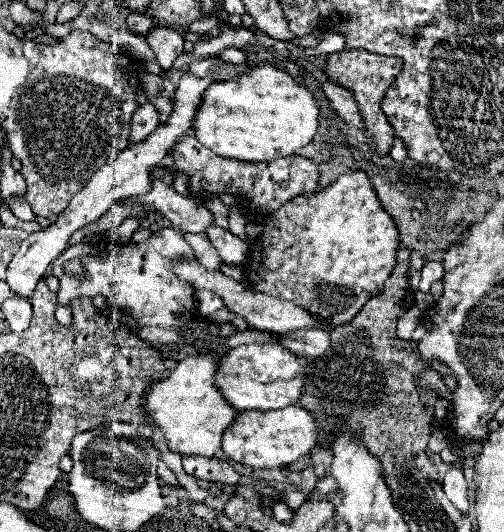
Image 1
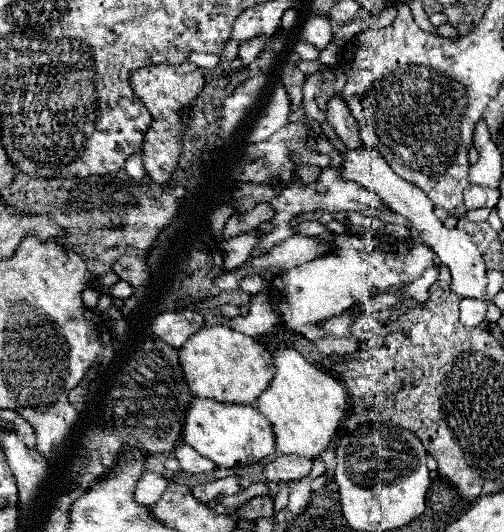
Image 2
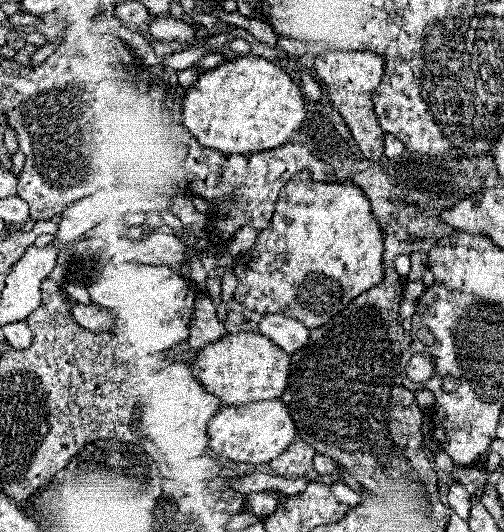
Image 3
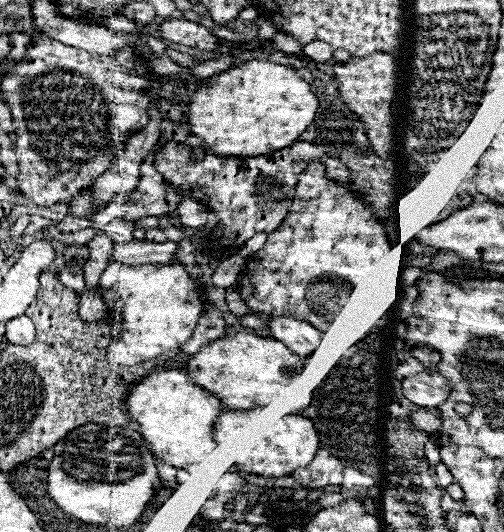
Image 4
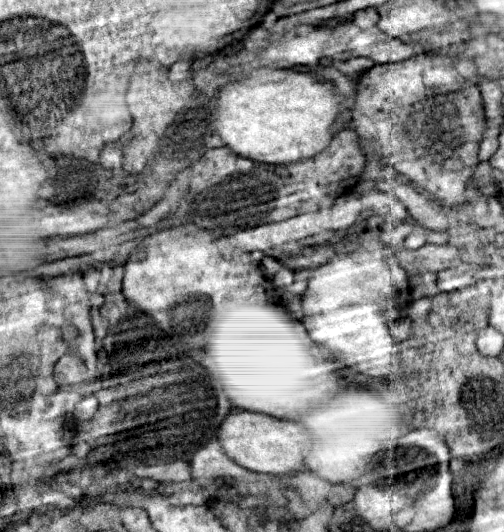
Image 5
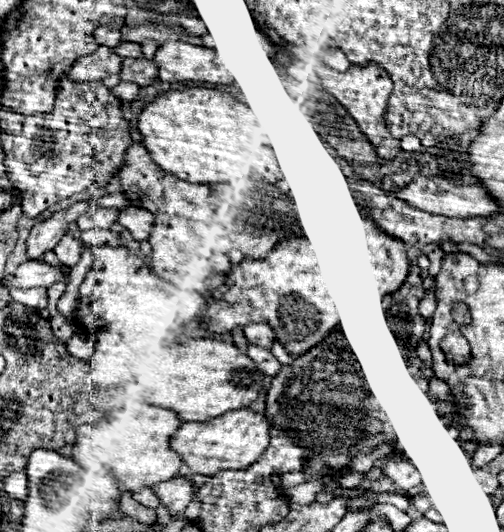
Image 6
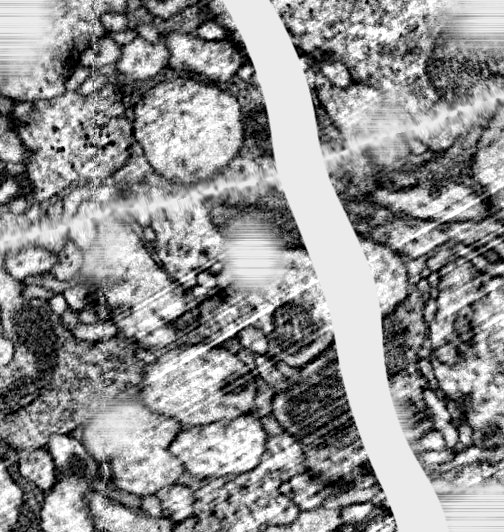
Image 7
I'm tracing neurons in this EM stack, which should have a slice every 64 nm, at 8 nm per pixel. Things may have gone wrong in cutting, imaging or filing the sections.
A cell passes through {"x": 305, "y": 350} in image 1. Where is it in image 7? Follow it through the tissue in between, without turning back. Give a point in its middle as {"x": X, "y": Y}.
{"x": 251, "y": 339}

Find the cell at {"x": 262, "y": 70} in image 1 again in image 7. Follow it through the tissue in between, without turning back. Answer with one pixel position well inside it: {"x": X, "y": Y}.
{"x": 184, "y": 130}

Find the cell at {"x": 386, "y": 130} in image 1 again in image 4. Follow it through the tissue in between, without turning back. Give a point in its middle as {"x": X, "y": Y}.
{"x": 369, "y": 82}

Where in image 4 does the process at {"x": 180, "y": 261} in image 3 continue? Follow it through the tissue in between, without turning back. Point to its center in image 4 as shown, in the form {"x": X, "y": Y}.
{"x": 166, "y": 253}

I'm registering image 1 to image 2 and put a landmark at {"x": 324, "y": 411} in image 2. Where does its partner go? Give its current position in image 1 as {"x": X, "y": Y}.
{"x": 162, "y": 419}

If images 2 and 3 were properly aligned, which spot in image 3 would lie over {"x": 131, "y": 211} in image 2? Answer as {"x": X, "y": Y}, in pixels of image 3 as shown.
{"x": 400, "y": 189}

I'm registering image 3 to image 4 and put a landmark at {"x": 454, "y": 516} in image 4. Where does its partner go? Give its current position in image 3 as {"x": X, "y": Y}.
{"x": 442, "y": 493}

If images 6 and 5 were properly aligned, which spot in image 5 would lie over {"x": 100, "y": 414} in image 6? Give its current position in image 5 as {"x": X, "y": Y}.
{"x": 382, "y": 394}

